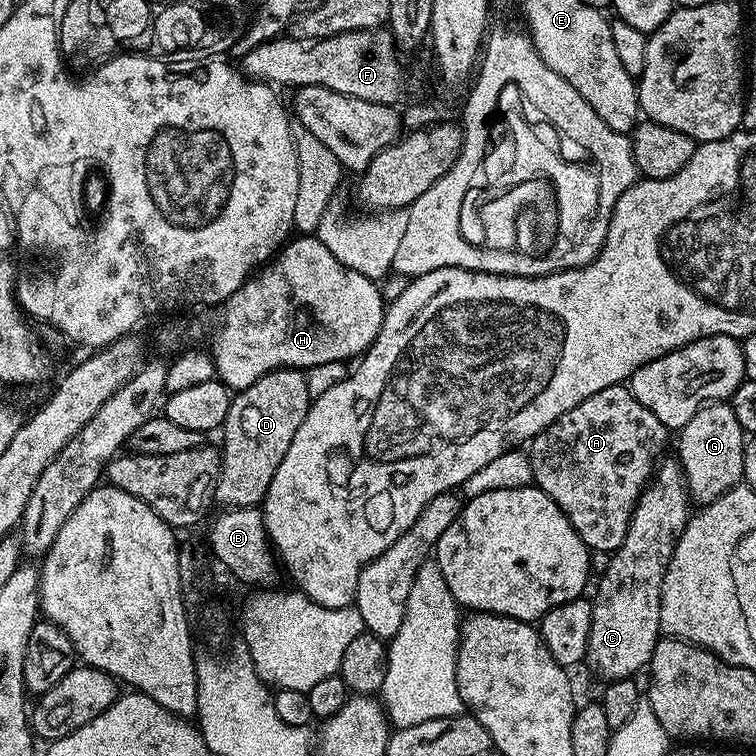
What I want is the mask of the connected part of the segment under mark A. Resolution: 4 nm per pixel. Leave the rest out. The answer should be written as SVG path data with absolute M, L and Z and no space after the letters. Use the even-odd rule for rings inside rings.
M624 384L606 386L606 390L598 390L598 394L590 394L590 398L578 402L578 406L574 406L574 410L566 410L566 414L562 414L559 420L546 426L540 433L532 437L528 452L528 461L532 463L532 479L535 487L542 489L560 507L562 514L566 514L570 526L574 526L578 538L582 538L582 542L589 550L593 553L611 554L618 546L622 546L622 538L626 538L626 530L630 530L630 518L636 509L636 500L643 494L644 487L652 479L654 469L662 456L660 451L663 450L668 436L670 436L669 428L662 422L658 422L658 418L654 418L654 414L650 414L650 410L646 410L646 406L642 406L642 402L638 402L638 398L634 398L631 387Z

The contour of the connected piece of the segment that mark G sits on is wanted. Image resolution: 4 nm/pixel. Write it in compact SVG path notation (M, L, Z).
M709 402L697 410L694 418L679 429L680 469L684 472L684 482L689 497L703 506L714 502L723 492L729 492L744 479L744 445L746 433L738 426L734 410L728 402Z

